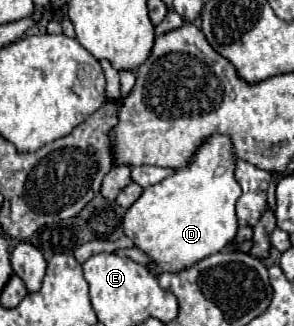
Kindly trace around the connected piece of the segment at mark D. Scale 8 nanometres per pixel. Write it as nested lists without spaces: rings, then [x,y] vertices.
[[[211,135],[207,137],[199,149],[193,153],[187,167],[177,169],[173,175],[165,177],[163,181],[149,185],[143,189],[141,197],[127,209],[123,217],[123,231],[129,239],[133,239],[135,247],[143,249],[151,259],[155,259],[155,265],[151,267],[153,273],[163,271],[179,271],[195,265],[197,261],[219,253],[227,247],[229,241],[235,239],[239,231],[237,223],[237,199],[241,197],[241,187],[235,181],[235,155],[233,155],[233,143],[229,135]]]

